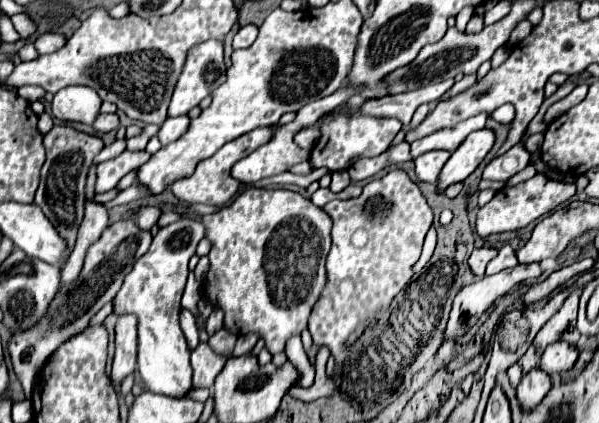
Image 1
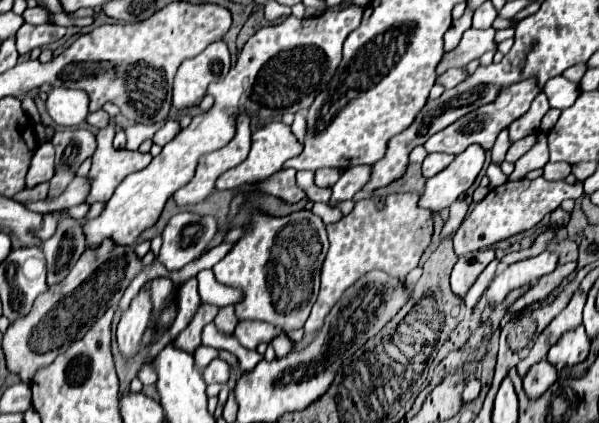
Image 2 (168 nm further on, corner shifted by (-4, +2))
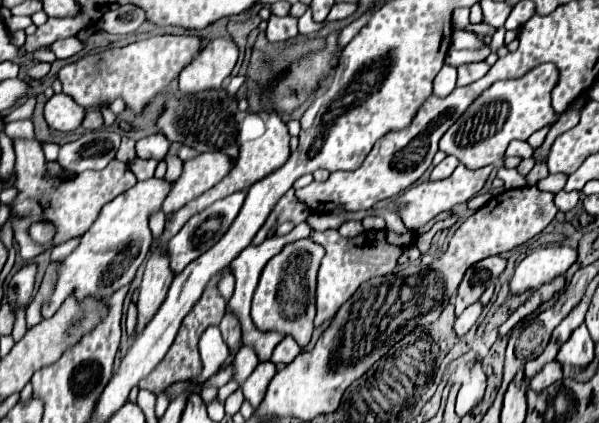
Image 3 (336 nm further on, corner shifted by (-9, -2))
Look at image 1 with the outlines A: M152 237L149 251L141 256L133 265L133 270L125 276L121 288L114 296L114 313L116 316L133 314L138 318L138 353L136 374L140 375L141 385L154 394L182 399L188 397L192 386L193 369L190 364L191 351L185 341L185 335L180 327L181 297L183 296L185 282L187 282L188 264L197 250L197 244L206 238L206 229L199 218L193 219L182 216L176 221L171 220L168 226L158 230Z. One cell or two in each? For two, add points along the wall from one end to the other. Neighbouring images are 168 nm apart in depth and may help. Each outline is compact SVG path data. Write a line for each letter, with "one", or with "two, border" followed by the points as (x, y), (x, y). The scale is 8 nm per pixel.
A: one

